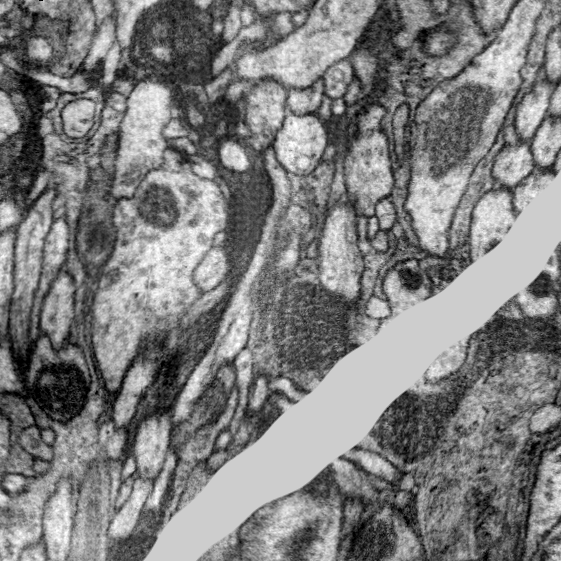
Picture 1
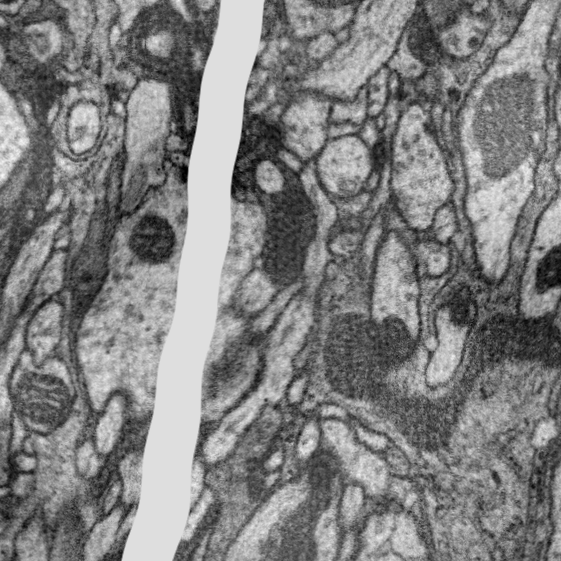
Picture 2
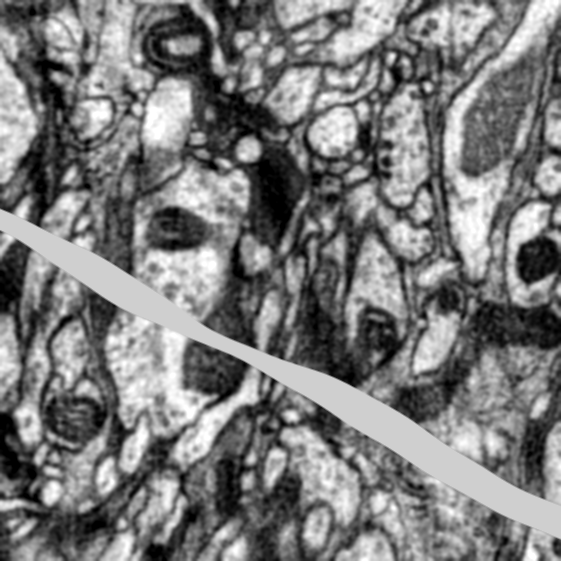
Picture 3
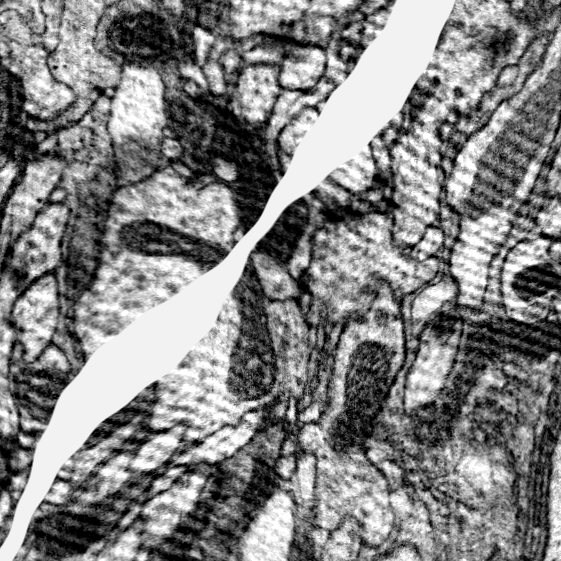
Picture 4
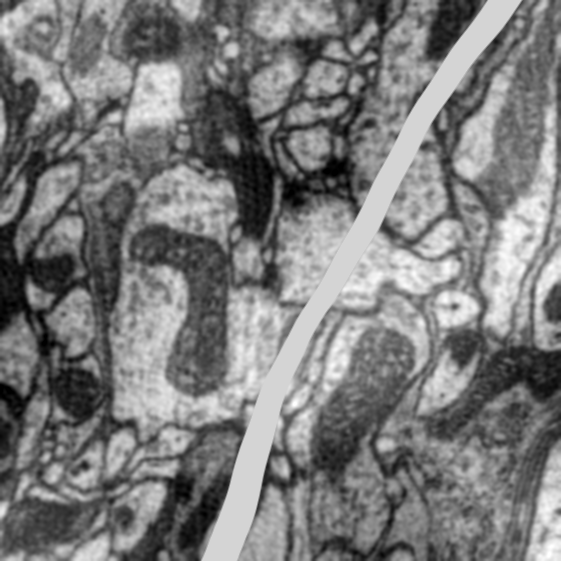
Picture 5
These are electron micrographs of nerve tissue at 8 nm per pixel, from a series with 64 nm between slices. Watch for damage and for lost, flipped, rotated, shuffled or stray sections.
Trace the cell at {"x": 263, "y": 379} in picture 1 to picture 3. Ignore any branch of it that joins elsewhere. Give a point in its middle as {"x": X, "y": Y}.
{"x": 275, "y": 461}

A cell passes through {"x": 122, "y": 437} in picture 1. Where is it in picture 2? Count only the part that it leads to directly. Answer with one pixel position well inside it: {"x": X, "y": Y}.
{"x": 89, "y": 463}

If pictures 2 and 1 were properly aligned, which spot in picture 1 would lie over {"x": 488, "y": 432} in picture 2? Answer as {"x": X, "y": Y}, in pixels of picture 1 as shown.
{"x": 488, "y": 422}

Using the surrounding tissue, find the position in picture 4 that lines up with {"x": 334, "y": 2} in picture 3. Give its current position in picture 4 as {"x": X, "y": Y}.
{"x": 283, "y": 5}

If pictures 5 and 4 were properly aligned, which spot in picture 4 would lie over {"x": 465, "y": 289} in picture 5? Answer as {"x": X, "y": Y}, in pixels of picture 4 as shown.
{"x": 441, "y": 283}

